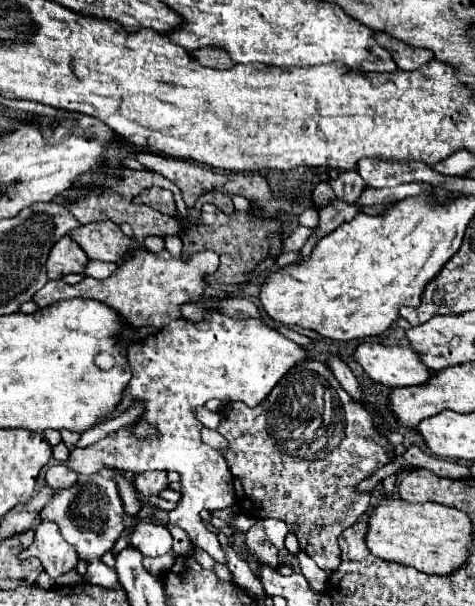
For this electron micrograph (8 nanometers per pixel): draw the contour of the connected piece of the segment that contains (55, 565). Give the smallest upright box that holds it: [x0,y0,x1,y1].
[18,520,78,578]

